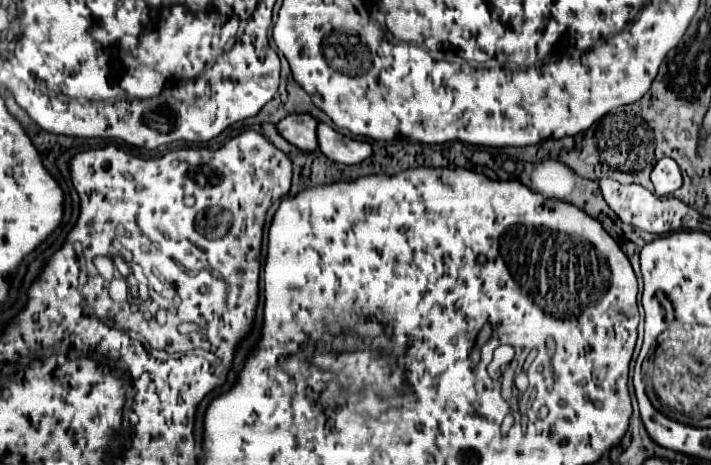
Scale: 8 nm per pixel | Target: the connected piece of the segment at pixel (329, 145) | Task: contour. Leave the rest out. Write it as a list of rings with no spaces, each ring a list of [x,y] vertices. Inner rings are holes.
[[[324,123],[318,125],[318,143],[328,159],[342,165],[358,165],[372,155],[372,147],[366,141],[350,139]]]

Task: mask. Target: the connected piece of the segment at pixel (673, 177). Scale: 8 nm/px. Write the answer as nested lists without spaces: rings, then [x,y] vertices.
[[[664,157],[652,169],[652,183],[656,195],[672,195],[676,189],[682,187],[682,173],[674,159]]]

